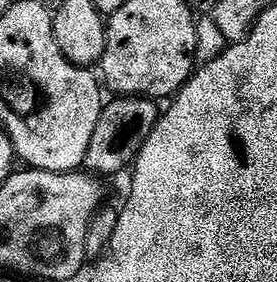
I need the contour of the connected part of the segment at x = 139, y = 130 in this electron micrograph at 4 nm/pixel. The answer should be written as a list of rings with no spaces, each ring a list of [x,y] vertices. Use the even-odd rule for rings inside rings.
[[[127,96],[113,98],[106,103],[99,114],[99,122],[95,126],[95,134],[91,134],[91,146],[87,146],[84,167],[94,177],[117,176],[121,171],[128,169],[137,159],[137,153],[141,151],[141,143],[151,134],[151,130],[157,125],[159,108],[149,98]]]

